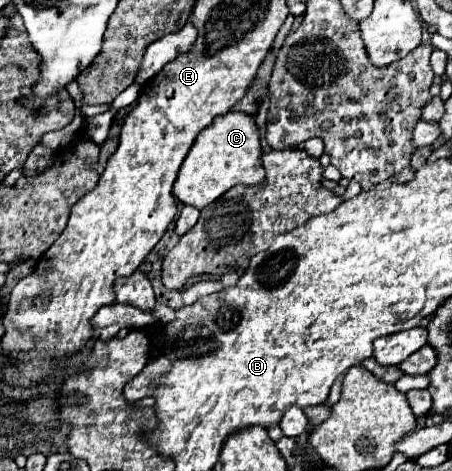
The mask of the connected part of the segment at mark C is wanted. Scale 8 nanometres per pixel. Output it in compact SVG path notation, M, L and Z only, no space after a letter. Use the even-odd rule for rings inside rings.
M230 111L220 115L210 127L206 127L194 141L190 153L186 155L178 179L172 187L172 195L196 209L204 209L228 189L238 183L244 185L258 185L264 179L264 169L260 165L262 149L260 149L260 135L252 115Z

